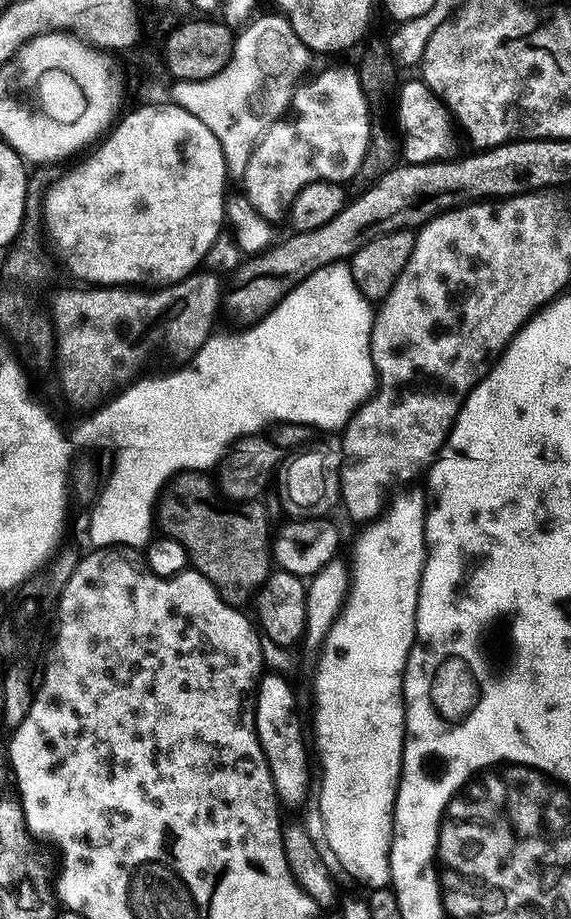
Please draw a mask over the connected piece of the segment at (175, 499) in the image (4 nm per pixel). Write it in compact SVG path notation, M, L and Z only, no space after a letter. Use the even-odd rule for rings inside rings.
M179 472L164 485L154 520L163 535L182 542L189 565L212 583L226 603L244 606L255 597L274 564L268 512L262 505L260 500L225 500L205 473Z

